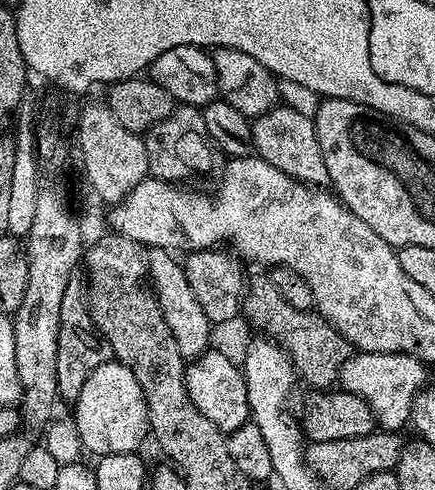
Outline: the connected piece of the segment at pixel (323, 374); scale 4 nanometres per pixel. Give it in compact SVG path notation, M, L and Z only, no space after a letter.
M261 277L254 283L252 280L248 284L241 301L241 310L243 319L257 330L254 332L272 339L286 351L293 360L293 370L304 382L306 379L313 389L329 389L340 380L343 365L351 354L350 345L316 310L304 311L287 305L287 301L283 301L283 293L275 289L268 277Z

